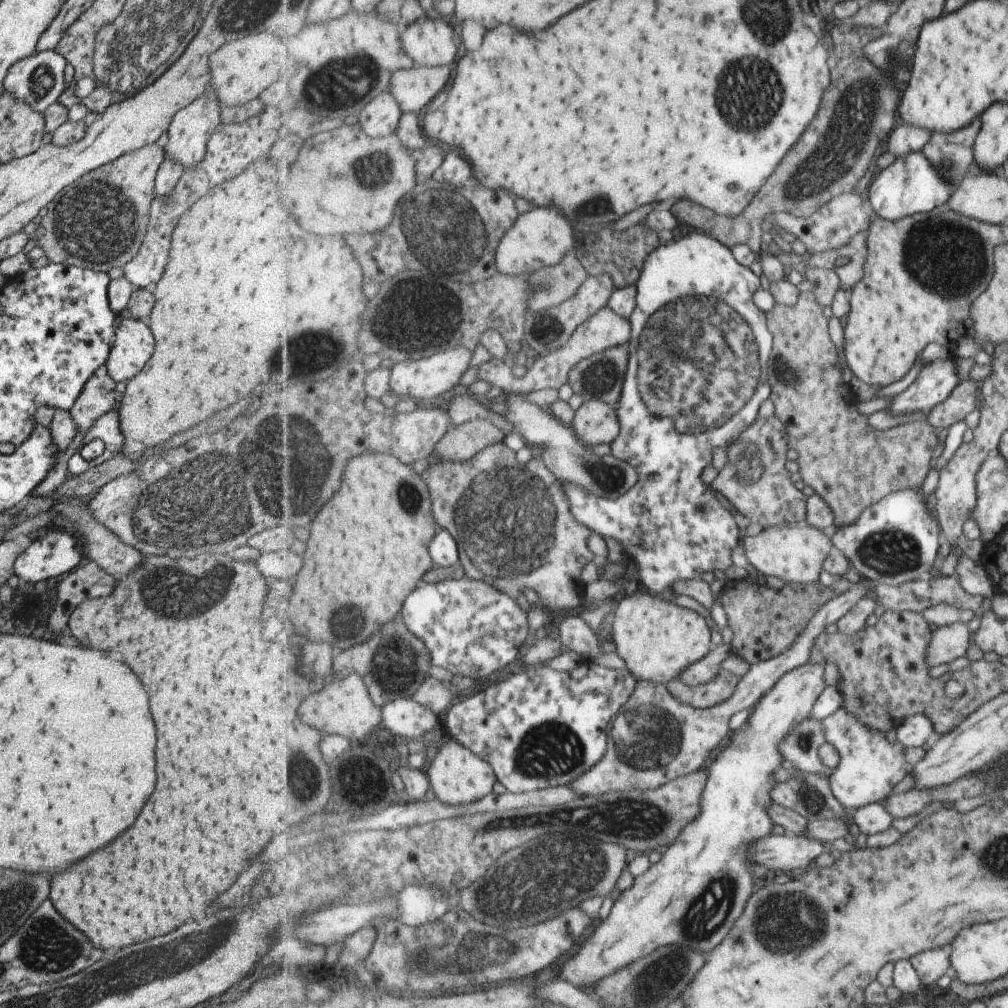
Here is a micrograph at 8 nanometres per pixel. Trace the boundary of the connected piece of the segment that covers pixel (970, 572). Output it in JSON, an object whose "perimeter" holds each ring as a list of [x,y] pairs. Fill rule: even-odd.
{"perimeter":[[[961,556],[957,559],[954,576],[968,595],[979,594],[983,598],[992,596],[993,586],[988,574],[970,558]]]}

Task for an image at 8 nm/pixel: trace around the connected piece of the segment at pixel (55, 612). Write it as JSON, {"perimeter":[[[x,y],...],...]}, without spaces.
{"perimeter":[[[81,560],[57,586],[57,598],[48,618],[53,632],[69,634],[67,624],[73,609],[87,599],[105,597],[115,586],[115,579],[91,560]]]}

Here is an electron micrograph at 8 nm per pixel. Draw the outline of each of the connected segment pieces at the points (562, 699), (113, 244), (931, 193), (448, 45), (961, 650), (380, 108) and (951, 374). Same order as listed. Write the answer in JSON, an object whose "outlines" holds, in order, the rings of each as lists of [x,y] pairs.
{"outlines":[[[[584,660],[575,670],[570,670],[569,672],[559,672],[543,665],[531,666],[528,671],[514,674],[502,682],[489,685],[486,689],[474,695],[472,694],[465,700],[451,706],[443,715],[443,724],[446,733],[459,741],[463,746],[469,747],[481,758],[487,759],[493,765],[496,777],[507,790],[512,793],[535,793],[538,790],[549,787],[571,785],[573,781],[576,781],[587,771],[590,771],[605,756],[605,753],[608,752],[609,742],[611,742],[609,732],[611,732],[612,720],[632,697],[638,681],[639,679],[629,669],[607,669],[599,666],[599,664],[595,664],[593,661]]],[[[149,143],[86,172],[52,198],[49,211],[36,224],[31,244],[43,250],[49,263],[87,267],[89,270],[106,273],[114,266],[122,268],[138,251],[147,230],[148,210],[155,195],[154,176],[163,158],[163,148],[156,143]]],[[[913,151],[897,158],[885,169],[879,171],[874,180],[867,186],[870,204],[878,214],[895,222],[896,220],[919,213],[928,213],[946,204],[946,200],[955,190],[956,184],[950,182],[928,161],[926,154]]],[[[445,18],[419,19],[403,29],[402,34],[404,49],[408,55],[414,58],[417,67],[453,64],[453,60],[459,54],[459,46],[455,40],[455,28]]],[[[961,621],[938,627],[929,643],[929,666],[947,664],[964,656],[969,646],[969,637],[967,624]]],[[[390,90],[378,94],[359,114],[363,130],[373,138],[388,137],[396,132],[403,112]]],[[[951,350],[945,358],[927,363],[914,375],[912,385],[893,398],[888,409],[892,414],[909,414],[922,410],[929,414],[960,381]]]]}

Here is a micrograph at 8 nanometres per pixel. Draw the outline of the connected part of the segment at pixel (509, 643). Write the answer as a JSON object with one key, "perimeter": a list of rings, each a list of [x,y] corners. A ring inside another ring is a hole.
{"perimeter":[[[468,577],[420,585],[408,596],[400,616],[432,652],[433,665],[474,679],[491,676],[515,662],[529,638],[527,612],[505,592]]]}

